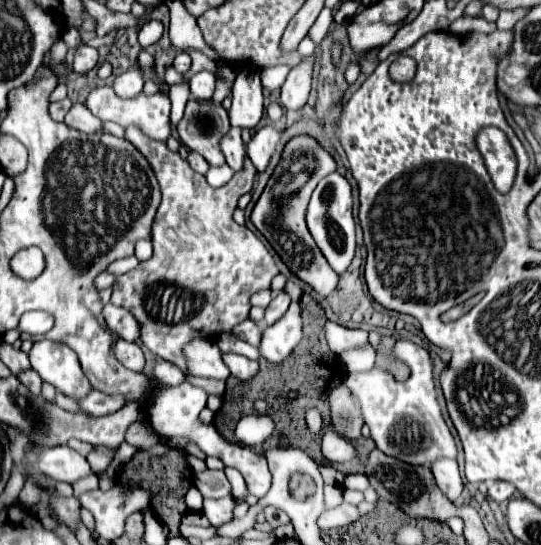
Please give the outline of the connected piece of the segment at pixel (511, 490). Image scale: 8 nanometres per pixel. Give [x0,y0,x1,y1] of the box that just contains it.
[489,482,515,502]

